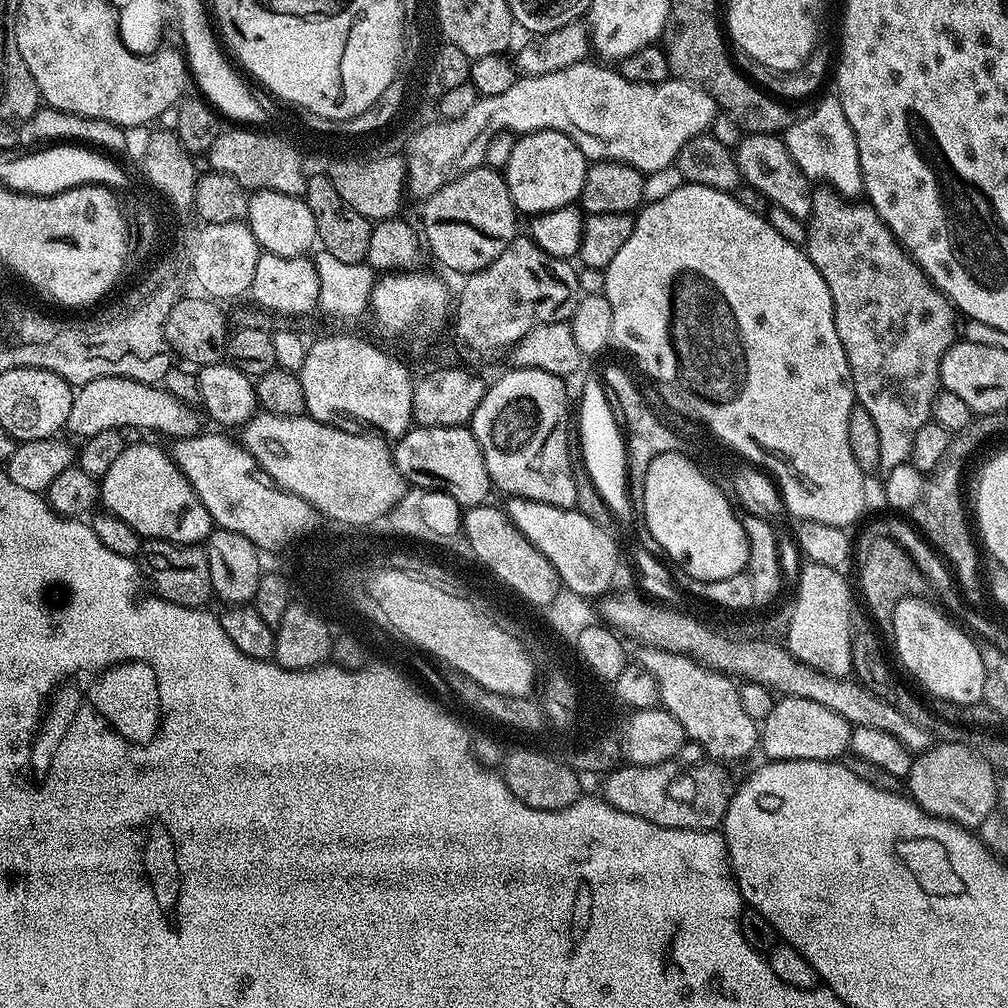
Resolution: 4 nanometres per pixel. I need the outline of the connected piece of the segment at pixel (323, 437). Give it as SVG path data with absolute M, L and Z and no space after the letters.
M263 410L257 411L256 415L245 421L242 431L244 433L238 436L239 443L243 444L244 449L256 459L259 471L275 487L285 488L287 492L301 496L309 509L322 508L342 520L365 521L392 510L404 497L406 491L404 475L398 470L389 441L379 434L336 428L332 424L318 422L307 414L279 416Z

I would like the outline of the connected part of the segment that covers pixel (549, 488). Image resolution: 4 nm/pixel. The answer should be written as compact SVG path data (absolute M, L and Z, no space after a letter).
M513 367L511 371L506 373L505 376L498 377L493 384L491 381L487 385L482 402L478 402L478 410L474 410L470 421L474 438L482 450L482 458L486 458L486 470L490 474L492 483L499 491L501 488L502 491L508 492L507 495L509 497L524 496L527 500L537 500L555 508L575 509L575 480L572 477L569 455L567 454L567 436L570 433L570 427L568 427L568 392L564 389L565 381L546 370L538 370L537 368Z

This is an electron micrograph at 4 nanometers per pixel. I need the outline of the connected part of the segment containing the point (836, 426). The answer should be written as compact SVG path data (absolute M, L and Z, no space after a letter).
M685 182L674 194L653 204L645 203L635 213L632 233L626 238L622 250L614 254L614 262L603 269L604 288L602 294L610 302L612 311L612 340L620 336L624 348L635 349L636 354L656 367L658 375L669 382L673 392L681 401L689 404L693 416L702 418L705 428L715 439L729 444L737 457L759 466L774 481L779 499L784 499L788 512L797 521L826 522L826 526L838 526L845 530L864 512L864 480L866 473L854 462L850 450L850 434L846 426L850 422L850 410L856 403L856 392L852 388L850 366L846 362L846 350L842 350L842 338L834 326L834 306L830 298L830 286L818 274L807 251L794 242L786 242L765 217L746 210L736 201L735 195L719 192L706 186Z

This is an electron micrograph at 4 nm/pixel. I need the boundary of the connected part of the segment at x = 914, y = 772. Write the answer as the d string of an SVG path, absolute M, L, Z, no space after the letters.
M933 743L927 751L919 753L913 759L912 769L906 777L906 792L916 801L919 808L932 816L943 820L951 820L962 828L979 829L982 822L986 822L989 814L997 811L996 782L998 776L991 764L987 764L976 752L971 752L966 746L957 744Z

